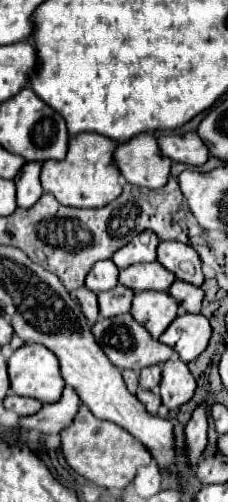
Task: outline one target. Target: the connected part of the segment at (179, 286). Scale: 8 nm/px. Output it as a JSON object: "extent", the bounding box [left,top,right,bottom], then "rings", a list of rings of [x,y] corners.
{"extent":[168,280,204,314],"rings":[[[176,280],[176,282],[168,288],[168,294],[180,304],[180,308],[182,308],[184,312],[190,312],[190,314],[198,314],[198,312],[200,312],[202,298],[204,298],[202,288],[192,286],[192,284],[188,284],[188,282],[182,282],[182,280]]]}

